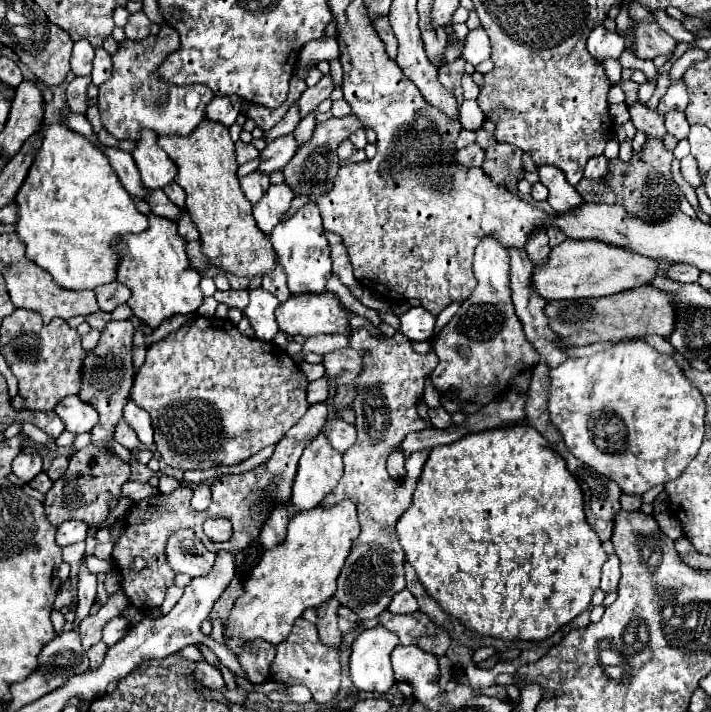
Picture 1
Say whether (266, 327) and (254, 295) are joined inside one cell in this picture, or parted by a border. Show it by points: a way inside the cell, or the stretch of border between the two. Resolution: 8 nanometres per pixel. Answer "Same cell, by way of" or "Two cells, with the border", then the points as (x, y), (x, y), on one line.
Same cell, by way of (261, 319)

